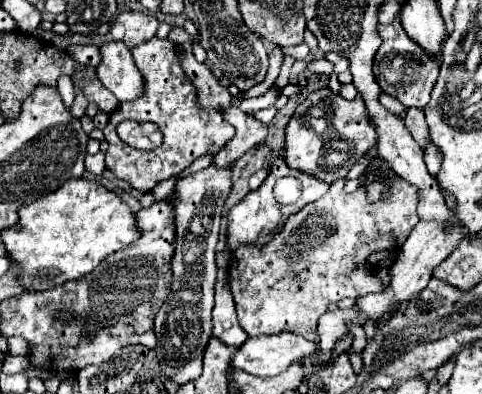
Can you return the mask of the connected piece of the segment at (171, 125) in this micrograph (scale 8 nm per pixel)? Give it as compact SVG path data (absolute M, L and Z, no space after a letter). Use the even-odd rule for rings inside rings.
M153 37L147 43L133 47L131 53L139 71L145 77L145 93L133 103L119 103L119 107L111 113L111 119L103 129L105 139L109 143L109 149L105 153L105 163L107 163L107 169L115 173L117 179L129 181L131 187L147 193L159 181L169 179L171 175L177 175L183 169L187 169L197 157L205 153L217 153L233 137L235 129L233 125L223 121L221 111L205 113L203 109L197 109L193 85L187 79L185 71L181 69L181 63L177 57L177 43L173 43L171 39ZM127 119L133 119L139 123L143 121L155 123L163 133L163 143L149 151L135 149L123 143L115 129L121 121L127 121Z

